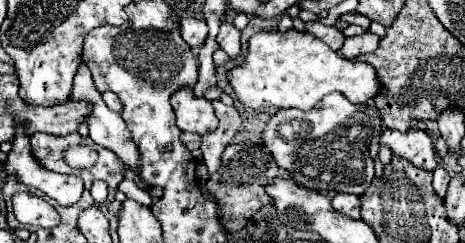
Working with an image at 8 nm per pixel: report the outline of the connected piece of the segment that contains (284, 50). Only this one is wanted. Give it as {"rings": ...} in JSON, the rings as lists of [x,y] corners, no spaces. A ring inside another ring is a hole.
{"rings":[[[294,28],[286,32],[268,30],[254,34],[248,40],[244,62],[230,68],[226,76],[236,98],[246,108],[262,112],[284,108],[312,110],[332,90],[346,94],[346,98],[354,104],[364,104],[380,92],[380,82],[370,64],[346,60],[310,32],[298,32]]]}

